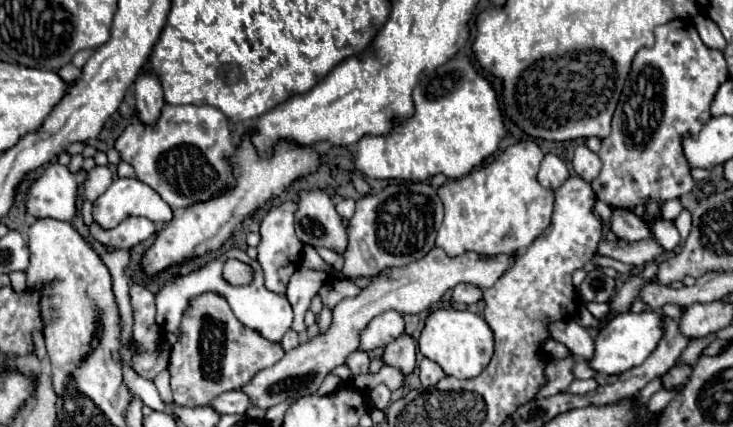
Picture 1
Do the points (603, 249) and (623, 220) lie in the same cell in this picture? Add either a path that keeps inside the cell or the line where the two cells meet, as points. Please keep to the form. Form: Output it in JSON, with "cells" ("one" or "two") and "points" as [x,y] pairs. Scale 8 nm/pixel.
{"cells":"two","points":[[614,238],[628,243],[635,243],[643,241],[644,239],[647,239],[649,236],[651,236]]}

